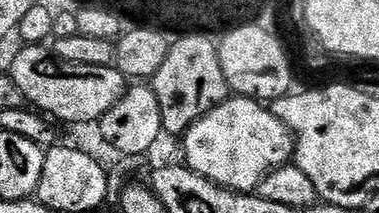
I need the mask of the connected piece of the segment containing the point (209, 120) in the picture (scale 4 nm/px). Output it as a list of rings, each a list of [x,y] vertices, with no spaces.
[[[233,94],[185,131],[184,163],[192,172],[215,182],[220,188],[253,194],[260,189],[261,179],[267,173],[292,161],[293,141],[289,128],[275,118],[264,103]]]

